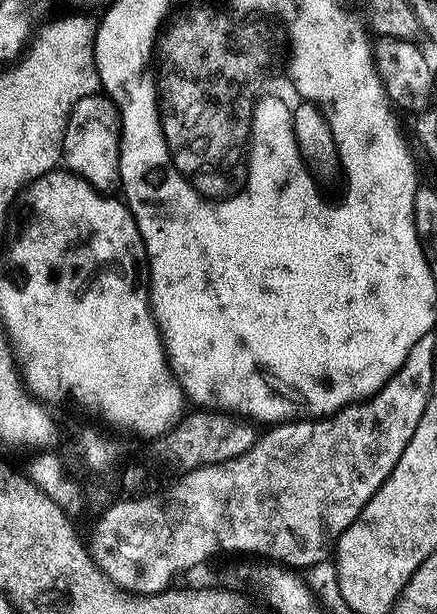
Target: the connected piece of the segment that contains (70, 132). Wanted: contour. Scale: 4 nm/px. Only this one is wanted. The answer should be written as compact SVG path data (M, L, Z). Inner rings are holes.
M97 92L74 104L64 133L62 162L95 190L112 192L117 189L120 181L120 112L111 98Z

